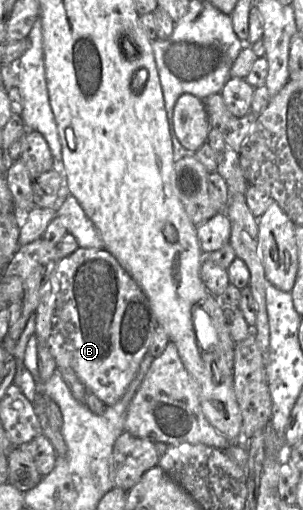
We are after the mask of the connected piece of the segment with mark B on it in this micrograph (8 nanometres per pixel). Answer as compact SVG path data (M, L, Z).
M78 247L54 265L41 289L35 310L35 336L45 343L57 368L70 367L79 380L106 406L114 405L136 376L157 326L157 319L142 288L105 248Z

